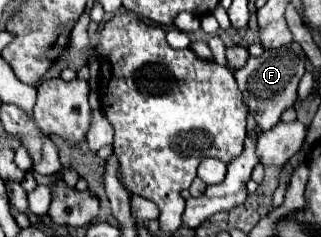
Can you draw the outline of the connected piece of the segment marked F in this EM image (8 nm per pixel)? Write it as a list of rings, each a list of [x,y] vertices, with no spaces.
[[[289,45],[275,51],[265,51],[259,57],[249,57],[249,61],[235,71],[239,91],[243,93],[243,103],[253,115],[261,131],[273,129],[281,119],[281,113],[297,101],[297,85],[305,73],[305,53],[289,53]]]

